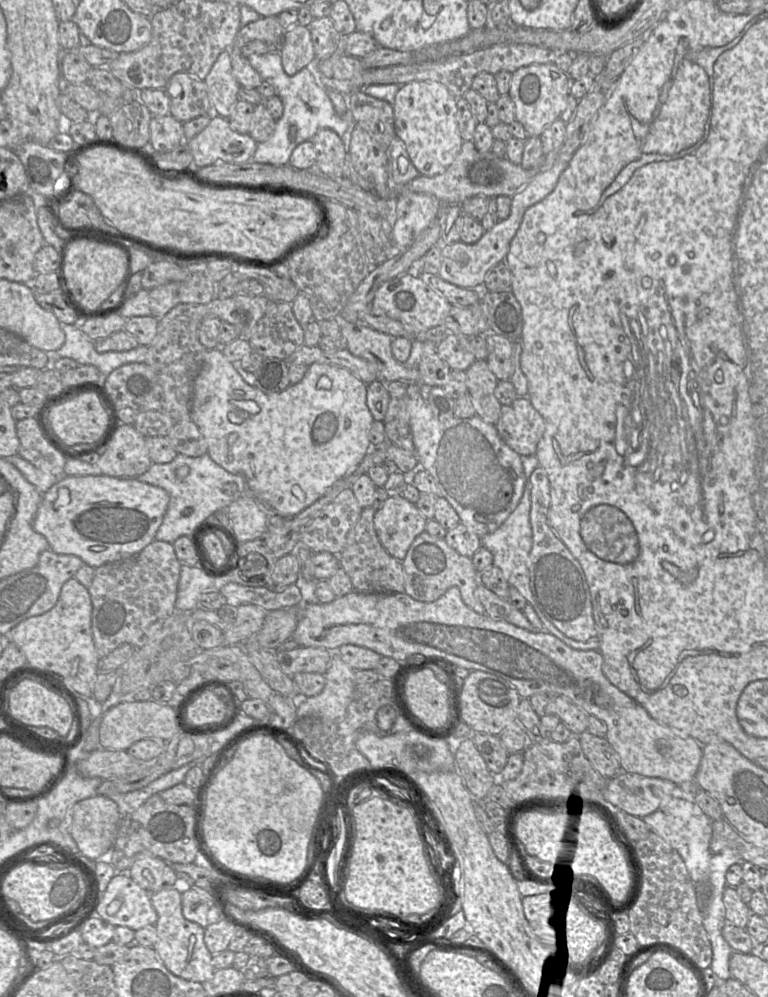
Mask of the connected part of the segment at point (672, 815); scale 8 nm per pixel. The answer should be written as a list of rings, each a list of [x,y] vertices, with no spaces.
[[[674,797],[657,811],[642,819],[653,833],[671,845],[682,857],[690,877],[696,884],[701,899],[703,899],[703,925],[711,942],[713,955],[710,968],[720,980],[730,979],[729,962],[733,950],[722,935],[722,929],[726,922],[723,903],[723,893],[727,887],[726,872],[731,865],[742,865],[747,861],[730,848],[724,848],[717,854],[711,852],[710,841],[713,835],[713,821],[690,797]]]

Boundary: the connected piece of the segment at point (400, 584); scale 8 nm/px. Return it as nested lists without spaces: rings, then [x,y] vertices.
[[[377,487],[373,503],[362,508],[355,526],[349,531],[343,550],[337,555],[340,568],[350,577],[354,591],[361,593],[403,593],[405,575],[402,562],[391,556],[382,546],[374,528],[374,515],[389,498],[383,487]]]

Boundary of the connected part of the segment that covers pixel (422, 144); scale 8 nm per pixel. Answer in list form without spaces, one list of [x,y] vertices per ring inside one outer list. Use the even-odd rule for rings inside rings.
[[[412,81],[401,85],[392,106],[396,136],[404,142],[420,175],[432,177],[445,172],[464,142],[456,120],[457,98],[439,82]]]

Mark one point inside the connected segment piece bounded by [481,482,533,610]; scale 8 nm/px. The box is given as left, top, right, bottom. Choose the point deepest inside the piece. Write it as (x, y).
(511, 543)

